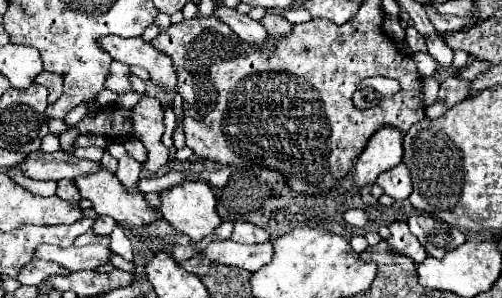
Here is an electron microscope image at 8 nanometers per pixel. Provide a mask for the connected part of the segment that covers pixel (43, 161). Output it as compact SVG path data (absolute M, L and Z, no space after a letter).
M34 151L16 167L20 167L24 175L32 179L60 181L60 179L76 179L80 175L90 175L98 167L102 167L102 163L76 159L64 151L56 151L56 153Z

